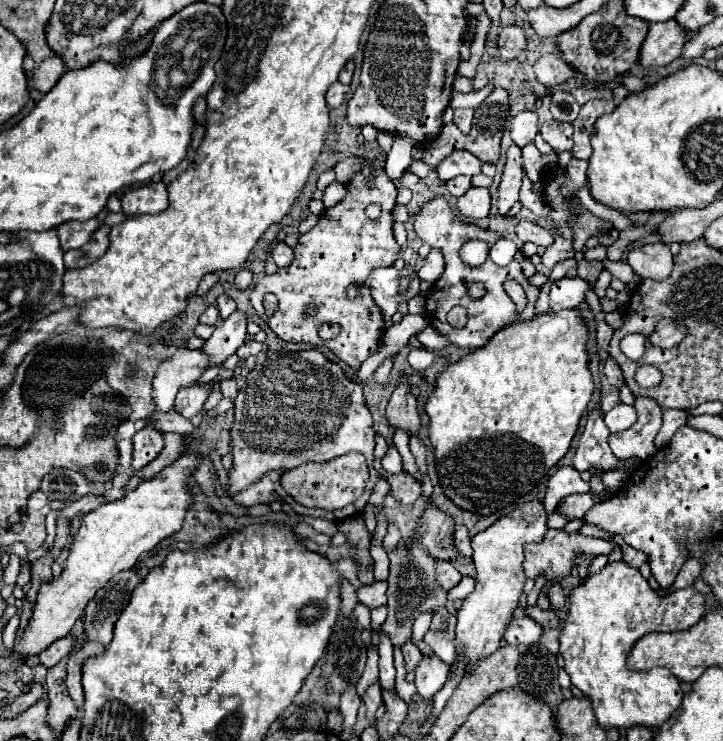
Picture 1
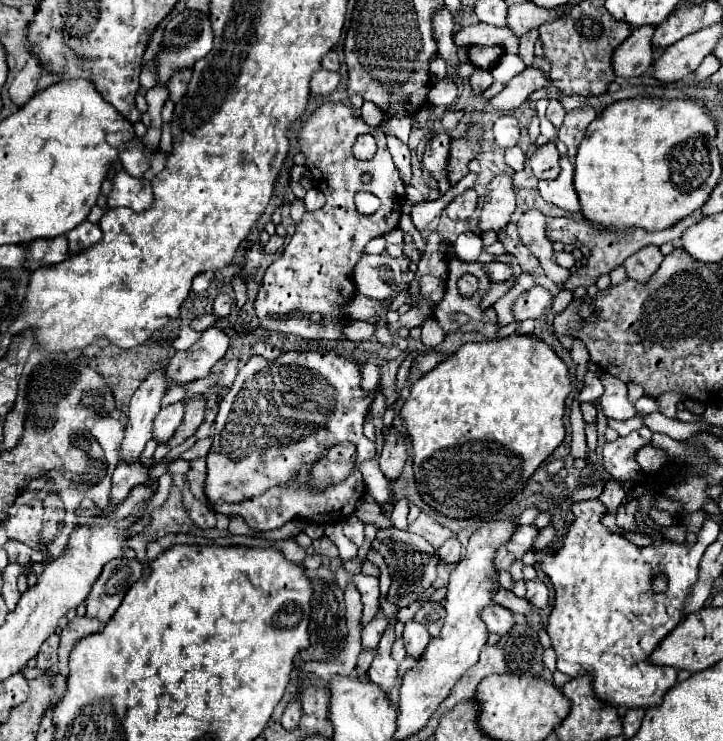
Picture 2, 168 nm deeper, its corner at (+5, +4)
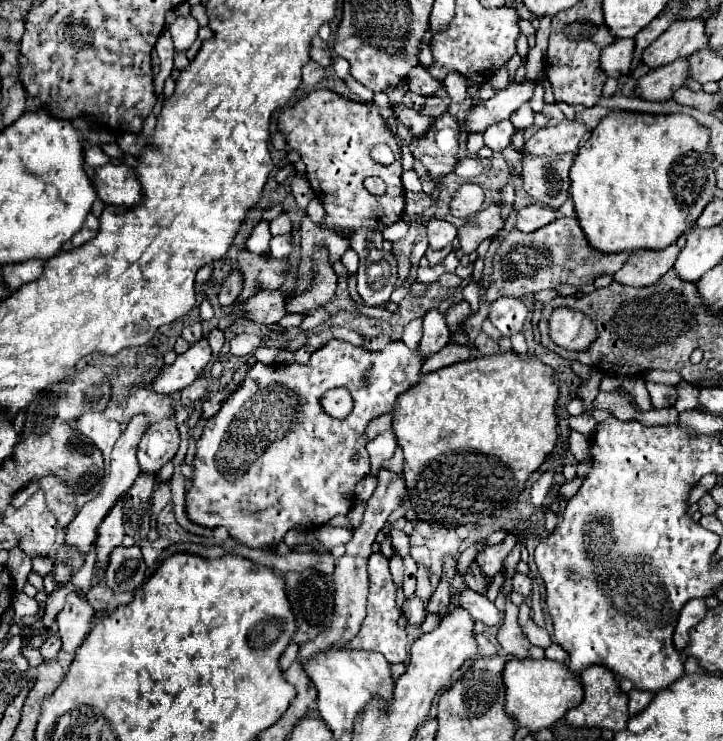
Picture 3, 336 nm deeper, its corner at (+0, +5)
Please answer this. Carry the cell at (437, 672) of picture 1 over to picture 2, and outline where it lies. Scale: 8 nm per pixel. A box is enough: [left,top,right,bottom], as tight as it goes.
[403,619,431,661]

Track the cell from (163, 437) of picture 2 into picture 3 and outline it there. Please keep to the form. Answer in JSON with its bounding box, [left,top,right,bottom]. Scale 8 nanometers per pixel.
[138,418,180,472]

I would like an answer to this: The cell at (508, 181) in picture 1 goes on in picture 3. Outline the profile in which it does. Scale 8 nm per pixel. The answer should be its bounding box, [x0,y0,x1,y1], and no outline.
[458,204,504,254]

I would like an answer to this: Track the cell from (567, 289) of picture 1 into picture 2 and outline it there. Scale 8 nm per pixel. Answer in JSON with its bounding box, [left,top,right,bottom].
[513,287,553,323]

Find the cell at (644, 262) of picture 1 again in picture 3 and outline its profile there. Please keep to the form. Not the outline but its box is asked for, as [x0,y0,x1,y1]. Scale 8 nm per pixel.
[614,244,680,286]

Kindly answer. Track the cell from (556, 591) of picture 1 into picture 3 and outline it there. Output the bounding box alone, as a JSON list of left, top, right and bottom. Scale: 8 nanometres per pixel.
[514,572,532,596]

